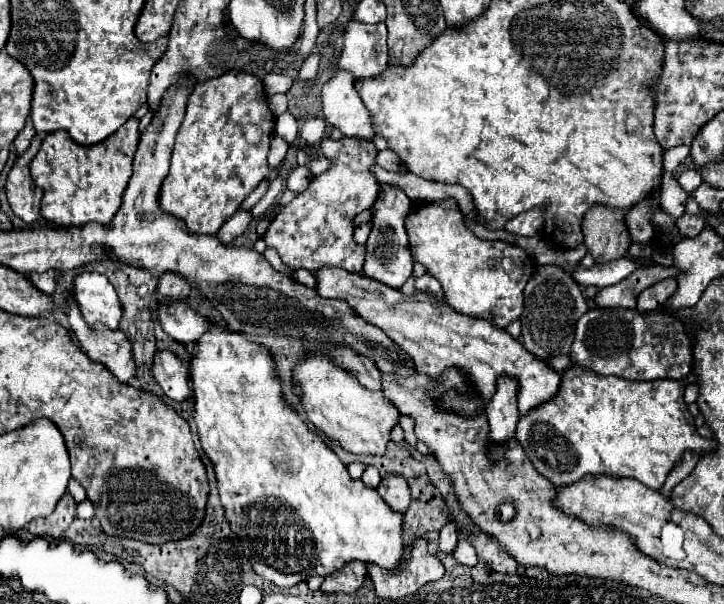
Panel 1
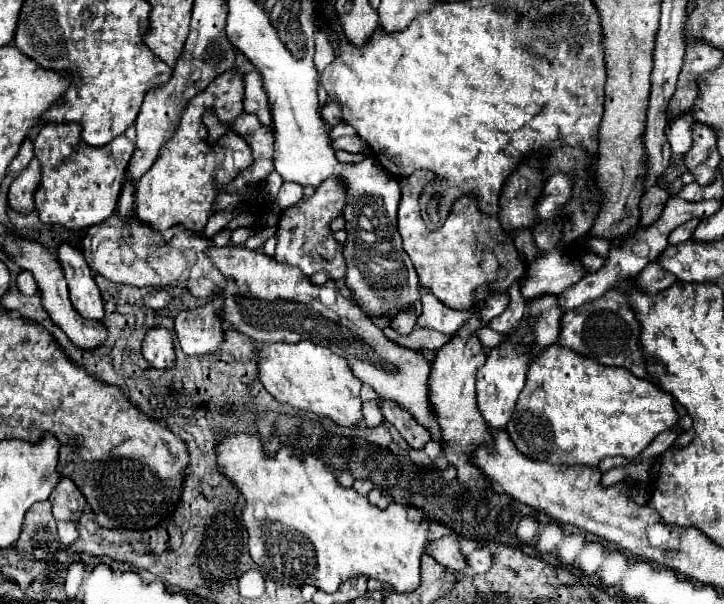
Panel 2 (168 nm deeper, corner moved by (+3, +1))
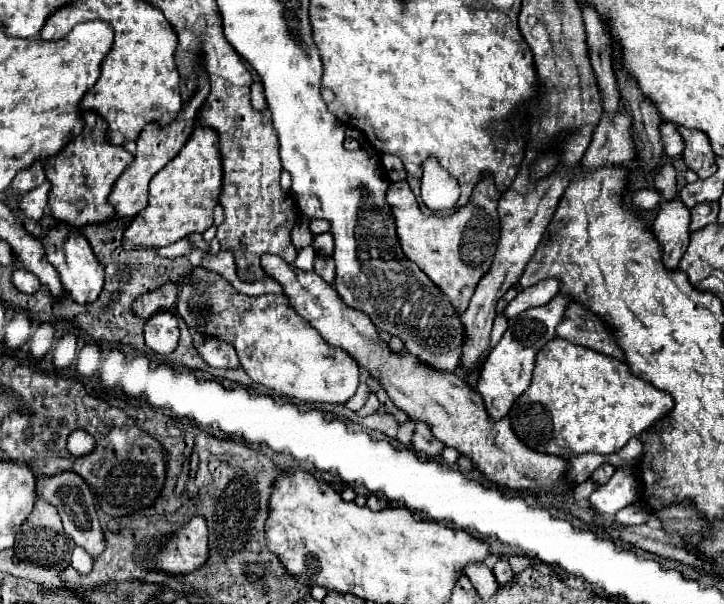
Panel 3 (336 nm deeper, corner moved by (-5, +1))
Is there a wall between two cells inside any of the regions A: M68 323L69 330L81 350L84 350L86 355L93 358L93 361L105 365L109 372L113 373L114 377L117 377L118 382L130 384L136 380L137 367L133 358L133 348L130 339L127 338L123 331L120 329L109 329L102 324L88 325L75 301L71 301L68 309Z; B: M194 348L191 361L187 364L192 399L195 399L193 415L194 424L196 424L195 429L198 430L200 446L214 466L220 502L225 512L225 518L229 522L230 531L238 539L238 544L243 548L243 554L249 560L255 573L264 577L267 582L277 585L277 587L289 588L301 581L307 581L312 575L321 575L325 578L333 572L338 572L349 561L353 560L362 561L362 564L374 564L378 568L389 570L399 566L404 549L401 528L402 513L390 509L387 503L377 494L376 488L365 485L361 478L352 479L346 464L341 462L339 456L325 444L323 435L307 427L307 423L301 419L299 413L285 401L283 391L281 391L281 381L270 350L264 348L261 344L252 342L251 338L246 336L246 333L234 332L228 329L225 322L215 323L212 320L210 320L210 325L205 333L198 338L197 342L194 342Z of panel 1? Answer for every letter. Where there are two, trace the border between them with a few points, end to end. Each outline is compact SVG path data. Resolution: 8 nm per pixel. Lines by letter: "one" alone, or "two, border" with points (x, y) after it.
A: one
B: one

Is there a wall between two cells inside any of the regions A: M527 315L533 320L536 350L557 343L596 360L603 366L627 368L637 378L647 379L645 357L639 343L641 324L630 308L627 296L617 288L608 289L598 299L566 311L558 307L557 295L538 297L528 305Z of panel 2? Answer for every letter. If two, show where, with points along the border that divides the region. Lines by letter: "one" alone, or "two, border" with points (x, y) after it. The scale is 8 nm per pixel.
A: two, border (564, 311), (559, 319), (557, 343)

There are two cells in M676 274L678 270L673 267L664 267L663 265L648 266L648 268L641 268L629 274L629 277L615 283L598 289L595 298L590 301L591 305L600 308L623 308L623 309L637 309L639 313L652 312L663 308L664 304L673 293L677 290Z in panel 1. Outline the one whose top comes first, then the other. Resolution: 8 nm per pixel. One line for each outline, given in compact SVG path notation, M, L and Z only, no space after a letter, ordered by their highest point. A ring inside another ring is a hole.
M659 264L637 269L620 283L598 289L590 303L600 308L635 309L637 296L641 291L663 279L674 278L676 274L678 270L675 268Z
M666 278L641 291L637 296L636 309L639 313L652 312L663 308L664 304L677 290L676 278Z

